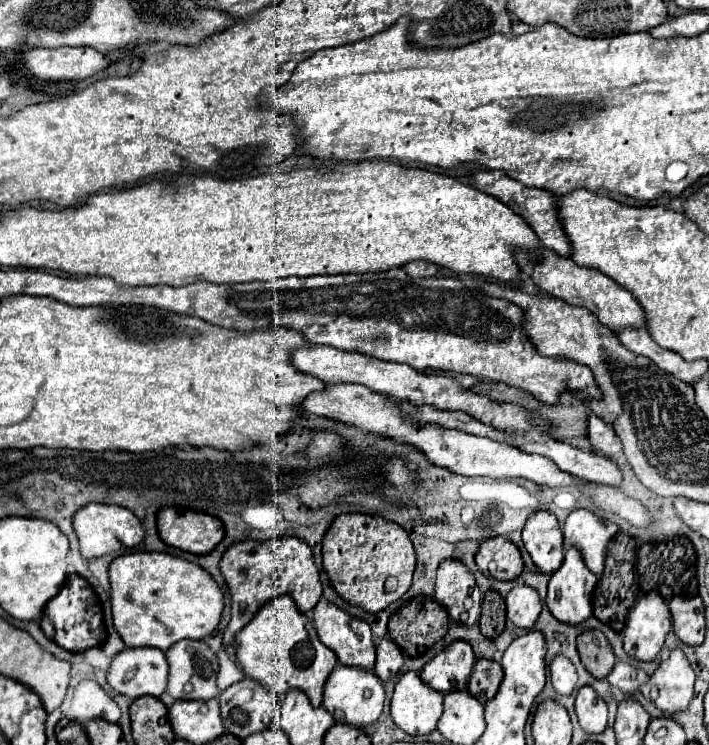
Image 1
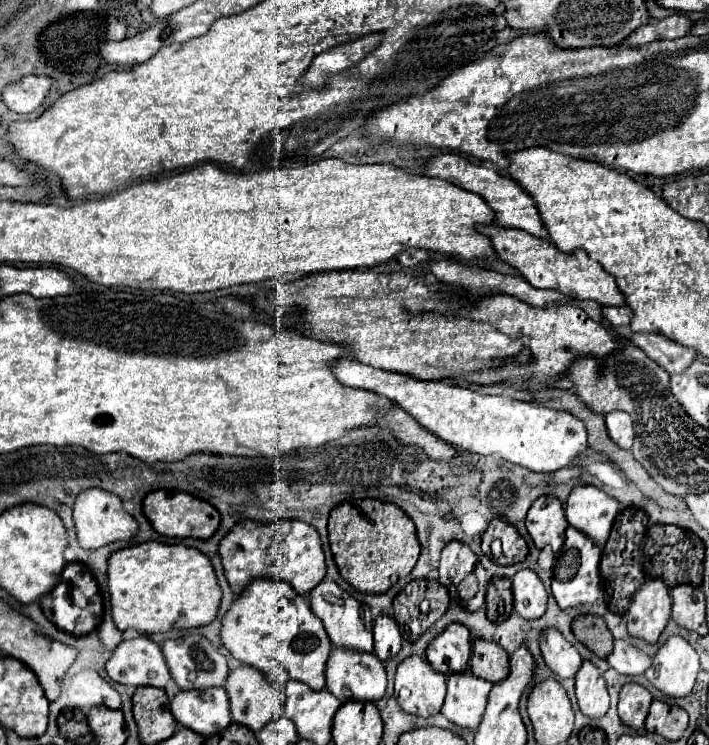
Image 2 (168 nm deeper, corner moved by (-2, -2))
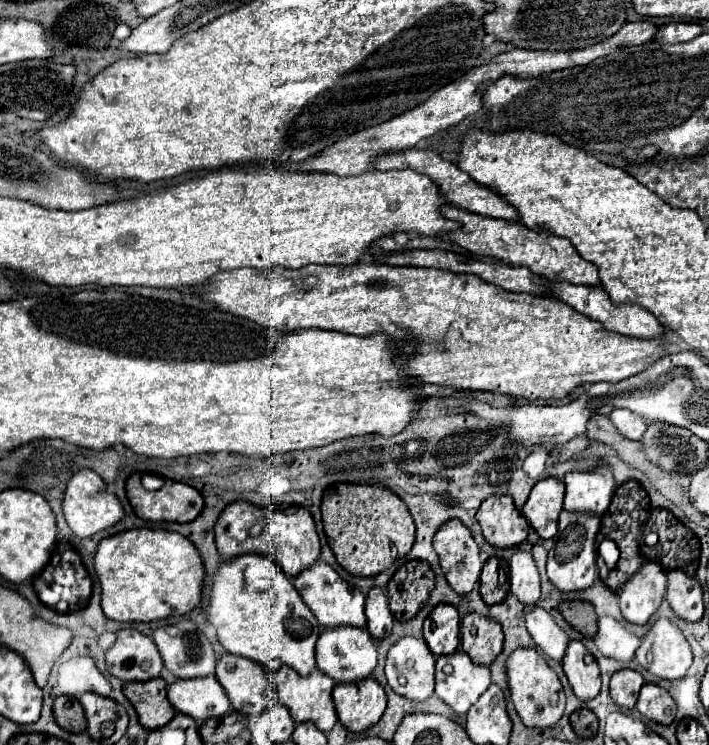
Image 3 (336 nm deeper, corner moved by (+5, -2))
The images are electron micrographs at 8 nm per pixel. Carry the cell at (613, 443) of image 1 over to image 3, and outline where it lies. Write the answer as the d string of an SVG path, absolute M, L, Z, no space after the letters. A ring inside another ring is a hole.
M615 409L609 417L617 425L617 429L625 437L631 437L633 441L639 441L643 437L643 433L647 431L647 427L649 427L649 423L643 417L639 417L637 413L633 413L629 409Z

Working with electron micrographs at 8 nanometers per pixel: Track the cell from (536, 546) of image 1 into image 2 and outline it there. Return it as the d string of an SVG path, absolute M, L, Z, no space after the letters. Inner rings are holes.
M552 495L538 497L526 515L526 529L538 549L550 545L554 553L560 553L566 527L562 503Z

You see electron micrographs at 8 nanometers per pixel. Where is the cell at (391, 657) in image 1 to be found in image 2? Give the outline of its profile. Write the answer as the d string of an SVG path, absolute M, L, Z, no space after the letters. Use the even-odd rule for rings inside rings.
M380 615L374 621L374 653L380 661L390 661L398 655L402 647L402 637L398 625L392 617Z

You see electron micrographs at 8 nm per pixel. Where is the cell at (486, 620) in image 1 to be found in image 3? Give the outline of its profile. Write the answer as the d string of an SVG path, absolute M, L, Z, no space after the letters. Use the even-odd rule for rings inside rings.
M489 557L481 571L479 591L487 605L501 603L509 593L509 561Z

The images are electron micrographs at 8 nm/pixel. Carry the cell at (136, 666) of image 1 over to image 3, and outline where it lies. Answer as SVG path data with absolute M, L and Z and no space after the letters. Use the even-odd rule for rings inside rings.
M137 629L117 631L117 641L107 651L107 671L121 681L147 681L159 677L161 655L151 637Z

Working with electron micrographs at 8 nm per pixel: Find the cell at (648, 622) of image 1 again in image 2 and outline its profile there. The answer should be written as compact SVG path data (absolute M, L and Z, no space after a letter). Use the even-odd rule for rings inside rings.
M648 579L630 601L628 633L646 643L656 643L670 619L670 605L670 589L658 579Z

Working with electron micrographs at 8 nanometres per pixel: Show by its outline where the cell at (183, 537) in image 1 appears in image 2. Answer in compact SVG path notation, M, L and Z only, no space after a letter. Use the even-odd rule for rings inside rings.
M154 491L154 493L146 495L144 513L150 519L152 527L164 537L178 537L178 539L192 537L192 539L206 541L220 527L220 513L212 505L208 505L188 493L180 493L180 491Z

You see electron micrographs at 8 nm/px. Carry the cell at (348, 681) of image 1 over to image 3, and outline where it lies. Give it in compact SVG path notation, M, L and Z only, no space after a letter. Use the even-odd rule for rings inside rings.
M343 625L337 629L325 629L317 639L315 661L317 661L317 667L329 677L333 677L337 683L339 681L345 681L345 683L359 681L361 677L369 677L377 665L375 639L371 637L367 629L355 629L351 625Z

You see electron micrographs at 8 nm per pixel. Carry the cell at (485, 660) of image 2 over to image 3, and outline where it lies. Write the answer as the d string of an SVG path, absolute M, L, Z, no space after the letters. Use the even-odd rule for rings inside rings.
M467 613L461 619L461 647L477 665L491 665L501 653L503 631L499 621L483 613Z

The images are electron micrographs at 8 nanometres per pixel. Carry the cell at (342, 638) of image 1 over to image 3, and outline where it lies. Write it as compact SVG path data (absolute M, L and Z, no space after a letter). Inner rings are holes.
M315 561L311 567L303 569L293 579L293 585L323 627L337 627L337 625L365 627L365 595L361 593L361 589L351 587L347 581L343 581L329 563Z

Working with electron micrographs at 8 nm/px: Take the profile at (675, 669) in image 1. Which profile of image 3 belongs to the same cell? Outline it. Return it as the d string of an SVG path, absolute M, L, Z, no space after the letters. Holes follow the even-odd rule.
M657 619L635 653L635 659L653 675L681 679L691 667L691 647L681 629L669 619Z

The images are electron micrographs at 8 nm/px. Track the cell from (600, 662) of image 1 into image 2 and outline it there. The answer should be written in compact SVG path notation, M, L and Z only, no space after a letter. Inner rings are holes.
M580 615L572 623L572 633L580 643L584 643L600 659L606 659L608 653L612 653L614 639L612 639L612 633L608 631L604 619L596 617L596 615Z

